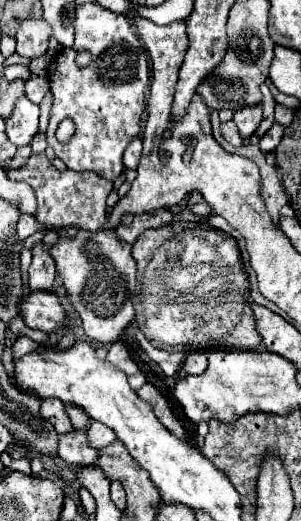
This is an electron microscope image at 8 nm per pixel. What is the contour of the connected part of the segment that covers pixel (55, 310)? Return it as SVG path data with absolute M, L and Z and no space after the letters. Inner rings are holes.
M31 292L19 302L19 314L29 328L57 332L67 326L67 314L59 298L51 292Z

